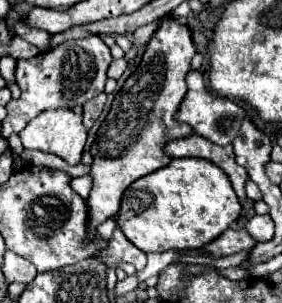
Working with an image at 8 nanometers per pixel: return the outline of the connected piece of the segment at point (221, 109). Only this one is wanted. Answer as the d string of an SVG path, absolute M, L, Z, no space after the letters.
M189 72L187 74L187 94L185 94L185 98L177 110L177 120L189 124L195 134L199 134L199 136L203 136L215 144L221 144L221 146L231 144L241 130L241 122L245 120L245 110L237 102L217 98L215 94L207 92L205 88L207 86L205 86L201 72Z

